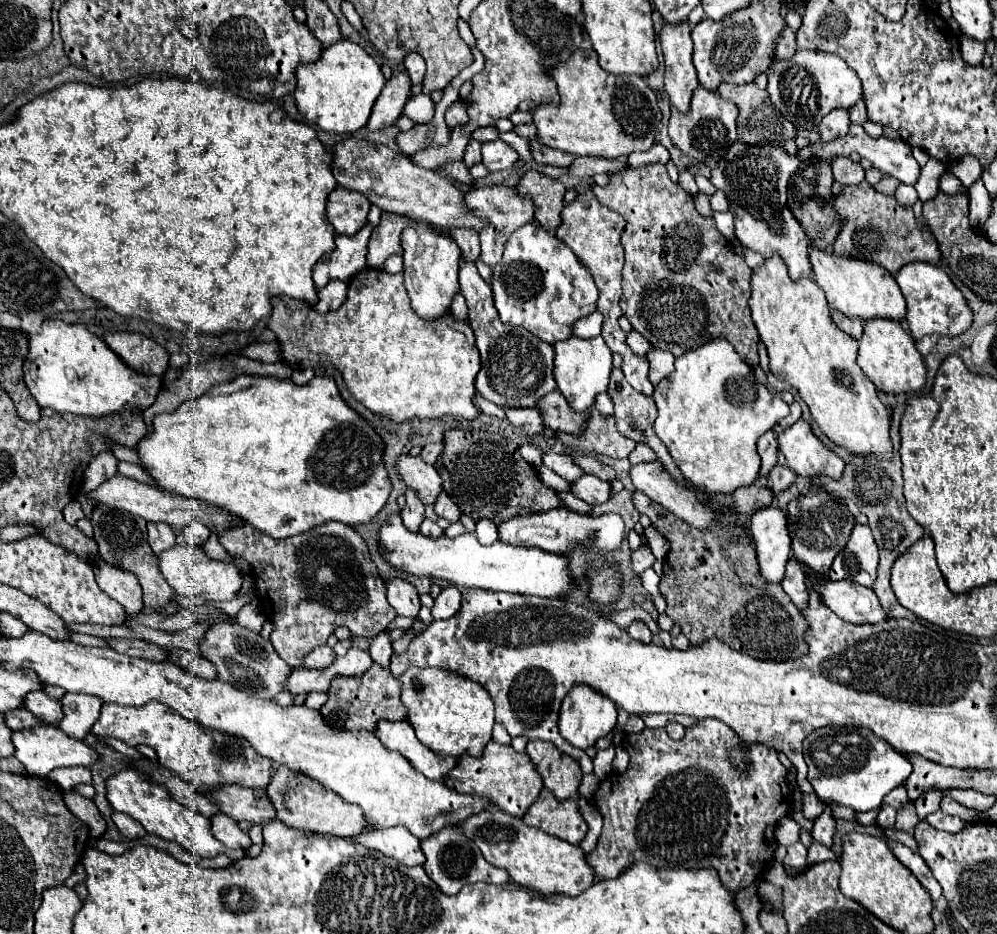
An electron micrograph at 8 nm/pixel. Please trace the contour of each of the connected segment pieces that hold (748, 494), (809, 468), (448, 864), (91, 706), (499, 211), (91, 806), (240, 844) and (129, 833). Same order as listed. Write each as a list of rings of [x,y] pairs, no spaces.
[[[747,485],[747,487],[739,487],[733,493],[733,509],[737,513],[745,513],[745,515],[753,515],[757,509],[763,509],[771,503],[773,493],[767,487],[757,487],[757,485]]]
[[[805,419],[795,421],[785,427],[779,435],[779,447],[787,457],[787,465],[803,477],[815,477],[819,473],[827,473],[833,479],[839,479],[845,469],[845,461],[829,451],[819,437],[813,435],[809,423]]]
[[[443,827],[441,831],[433,833],[429,839],[421,841],[421,849],[425,855],[425,871],[427,875],[439,885],[439,889],[447,895],[457,895],[463,885],[471,883],[495,883],[503,885],[509,881],[509,873],[505,869],[499,869],[485,861],[485,857],[479,853],[479,847],[471,843],[471,839],[459,829],[459,827]]]
[[[65,693],[61,703],[63,703],[65,717],[59,723],[59,727],[75,739],[85,739],[85,735],[91,731],[93,723],[97,721],[103,701],[95,695]]]
[[[485,185],[485,187],[473,187],[467,195],[465,195],[465,201],[469,205],[469,209],[477,215],[477,217],[483,217],[489,225],[487,229],[483,229],[483,233],[479,235],[481,237],[481,259],[487,263],[487,265],[495,265],[499,261],[499,257],[503,255],[503,247],[507,243],[507,239],[511,237],[511,233],[519,227],[523,227],[525,223],[533,221],[533,211],[535,211],[535,205],[531,201],[531,197],[521,197],[517,193],[515,187],[507,187],[507,185]]]
[[[67,791],[65,801],[67,801],[67,807],[71,809],[71,813],[75,813],[75,817],[79,817],[85,825],[89,825],[93,839],[99,839],[105,833],[107,825],[105,825],[103,817],[99,815],[99,809],[95,807],[95,803],[91,799],[85,799],[75,791]]]
[[[219,813],[219,815],[211,817],[211,823],[213,823],[211,831],[215,833],[215,837],[221,843],[225,843],[227,847],[231,847],[231,849],[249,849],[251,847],[249,835],[245,831],[241,831],[231,817]]]
[[[113,813],[113,821],[115,821],[115,825],[117,825],[117,829],[121,831],[121,835],[123,837],[127,837],[127,839],[141,839],[147,831],[143,829],[143,825],[139,823],[139,821],[135,821],[135,819],[131,819],[129,815],[123,815],[123,813]]]

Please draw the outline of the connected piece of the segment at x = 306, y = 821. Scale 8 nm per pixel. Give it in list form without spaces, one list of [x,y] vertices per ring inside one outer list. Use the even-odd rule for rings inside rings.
[[[279,765],[271,775],[267,795],[271,797],[271,803],[275,803],[279,821],[283,821],[289,827],[323,835],[337,835],[337,837],[355,837],[367,831],[367,817],[359,805],[343,801],[337,793],[323,789],[323,785],[319,785],[311,777],[295,773],[287,765]]]

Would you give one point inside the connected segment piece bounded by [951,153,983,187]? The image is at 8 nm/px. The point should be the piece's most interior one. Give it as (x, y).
(969, 168)

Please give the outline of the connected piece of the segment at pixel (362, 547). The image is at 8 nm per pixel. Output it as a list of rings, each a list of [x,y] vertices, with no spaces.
[[[329,521],[327,525],[311,529],[311,533],[301,533],[299,537],[291,537],[287,541],[275,541],[273,537],[259,533],[255,527],[243,525],[239,529],[227,529],[219,533],[219,543],[225,547],[225,551],[243,555],[253,565],[253,581],[257,585],[261,607],[267,611],[267,615],[277,613],[277,621],[273,621],[275,629],[271,633],[271,643],[279,657],[291,667],[301,665],[305,655],[309,655],[315,647],[325,645],[327,637],[339,625],[345,625],[355,637],[371,639],[387,629],[389,623],[397,617],[395,609],[385,597],[385,583],[377,573],[375,563],[371,561],[367,543],[351,525]]]

